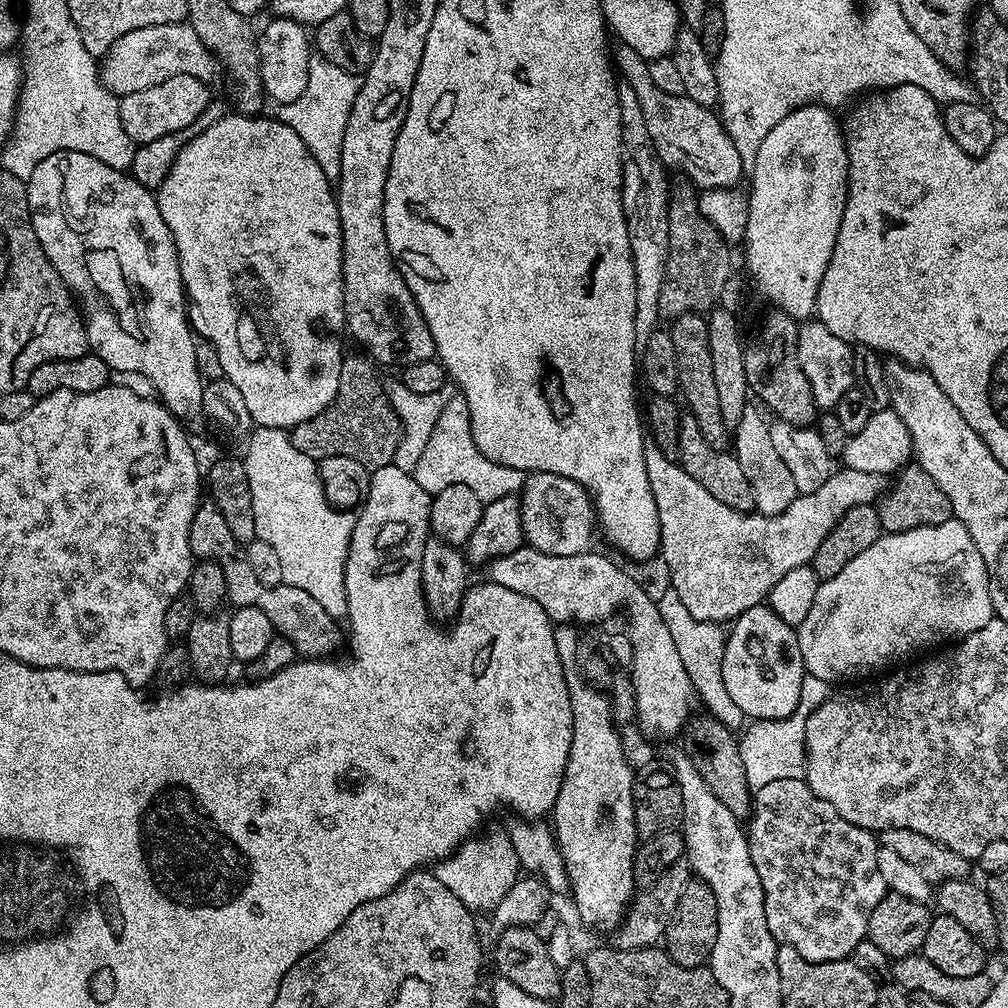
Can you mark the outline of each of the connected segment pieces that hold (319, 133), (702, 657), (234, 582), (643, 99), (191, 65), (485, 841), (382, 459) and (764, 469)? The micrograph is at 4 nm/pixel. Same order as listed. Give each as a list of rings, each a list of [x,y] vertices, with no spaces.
[[[318,54],[309,58],[309,77],[306,90],[300,98],[278,108],[278,119],[290,126],[302,138],[326,178],[336,182],[342,170],[342,138],[346,138],[346,122],[350,122],[350,110],[354,110],[354,98],[358,98],[360,80],[355,72],[343,72],[334,62],[326,62]]]
[[[670,586],[665,587],[665,592],[658,596],[662,622],[670,629],[670,638],[674,638],[674,646],[678,646],[678,654],[682,657],[682,664],[690,674],[692,688],[695,689],[699,701],[705,704],[707,711],[721,720],[728,728],[740,730],[745,727],[746,717],[742,710],[730,698],[726,690],[726,682],[722,682],[722,654],[726,632],[721,625],[702,622],[686,610],[682,598],[678,598],[678,590]]]
[[[201,502],[196,507],[194,522],[190,524],[190,550],[197,561],[213,560],[222,566],[222,574],[226,577],[226,600],[233,609],[242,606],[258,606],[270,618],[277,633],[291,642],[297,653],[304,658],[328,658],[340,644],[341,625],[315,598],[310,598],[306,590],[298,586],[283,583],[278,586],[266,586],[261,582],[250,562],[246,558],[240,541],[230,534],[230,526],[226,526],[226,518],[222,518],[222,510],[218,510],[215,502]]]
[[[621,43],[613,51],[613,63],[625,83],[634,90],[638,104],[649,128],[651,141],[658,150],[660,160],[672,169],[688,172],[691,183],[697,189],[735,189],[746,165],[726,134],[719,115],[711,108],[701,106],[688,96],[666,94],[655,85],[650,76],[649,61],[634,48]]]
[[[163,24],[142,26],[124,34],[103,57],[99,65],[100,83],[117,97],[138,94],[138,90],[150,90],[166,78],[178,78],[178,74],[190,74],[205,82],[212,82],[218,72],[218,61],[211,50],[198,38],[191,24]]]
[[[504,831],[486,834],[480,838],[469,837],[451,856],[439,861],[432,871],[467,908],[473,912],[488,912],[509,892],[510,886],[519,879],[521,870],[520,859],[514,850],[511,837]]]
[[[345,355],[342,362],[342,374],[338,378],[338,394],[334,394],[334,402],[330,402],[330,406],[326,406],[322,414],[294,426],[290,429],[290,435],[294,446],[298,446],[302,454],[312,457],[317,462],[324,460],[327,456],[341,456],[342,458],[354,458],[362,462],[365,468],[375,470],[393,463],[402,427],[399,416],[395,413],[394,406],[391,405],[388,397],[386,380],[380,377],[379,370],[381,369],[367,355],[359,355]]]
[[[755,407],[744,408],[742,418],[738,418],[734,425],[734,454],[738,458],[738,466],[742,466],[742,471],[746,473],[746,482],[750,482],[750,490],[754,490],[756,512],[762,516],[777,516],[795,502],[798,493],[794,486],[794,474],[790,474],[786,462],[782,462],[782,457],[778,455],[774,441],[770,438],[769,421],[764,420],[765,413],[759,407]]]

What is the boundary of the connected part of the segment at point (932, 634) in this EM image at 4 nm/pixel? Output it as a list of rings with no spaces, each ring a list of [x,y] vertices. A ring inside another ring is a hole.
[[[953,518],[938,526],[881,534],[878,542],[874,542],[874,546],[862,550],[862,554],[858,554],[858,558],[854,558],[854,562],[850,562],[841,572],[834,574],[834,578],[821,583],[820,589],[814,594],[814,602],[810,605],[810,614],[806,614],[806,618],[799,624],[796,637],[798,638],[798,646],[802,650],[805,673],[829,682],[836,682],[836,680],[842,679],[847,672],[856,672],[859,668],[885,667],[884,669],[887,669],[900,662],[895,662],[895,660],[900,660],[903,656],[918,651],[919,648],[930,647],[935,642],[936,636],[963,638],[974,634],[974,630],[982,630],[982,626],[986,626],[986,622],[990,622],[992,619],[994,619],[994,613],[990,598],[990,586],[988,585],[988,571],[984,565],[984,559],[982,554],[978,554],[978,546],[974,546],[974,538],[970,538],[966,526],[962,526],[960,520]]]

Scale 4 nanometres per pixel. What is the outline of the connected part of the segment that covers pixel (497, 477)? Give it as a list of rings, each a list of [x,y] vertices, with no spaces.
[[[458,392],[440,413],[413,476],[428,495],[441,493],[449,486],[464,485],[474,490],[480,501],[489,504],[499,498],[519,493],[524,487],[525,473],[514,467],[494,463],[478,450],[477,443],[474,442],[473,428],[470,426],[469,403],[465,396]]]

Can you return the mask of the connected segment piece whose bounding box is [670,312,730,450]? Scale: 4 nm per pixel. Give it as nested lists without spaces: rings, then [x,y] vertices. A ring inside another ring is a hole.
[[[691,312],[677,316],[671,321],[670,331],[674,338],[674,351],[678,353],[678,378],[683,403],[688,403],[687,411],[698,422],[702,438],[714,446],[714,450],[725,450],[730,444],[730,426],[722,418],[722,406],[718,399],[718,389],[714,383],[714,369],[710,362],[710,334],[707,319],[701,313]]]

